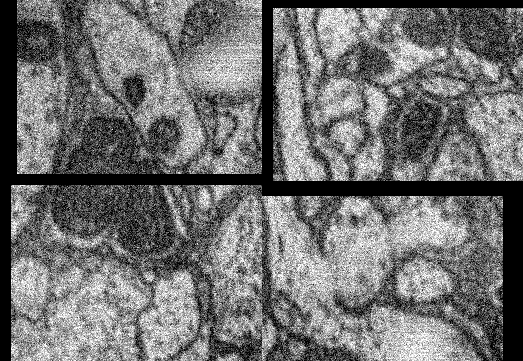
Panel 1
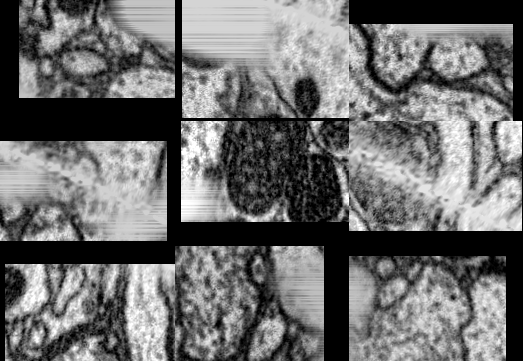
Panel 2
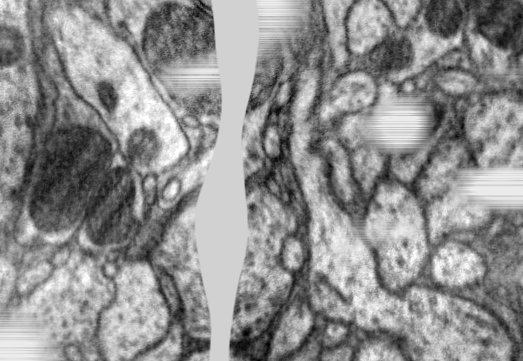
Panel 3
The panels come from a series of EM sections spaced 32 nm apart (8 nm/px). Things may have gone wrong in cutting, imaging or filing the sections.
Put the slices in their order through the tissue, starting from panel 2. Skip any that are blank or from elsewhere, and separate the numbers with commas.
2, 1, 3

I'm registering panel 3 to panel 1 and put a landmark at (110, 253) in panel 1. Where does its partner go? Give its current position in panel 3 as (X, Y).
(77, 245)

